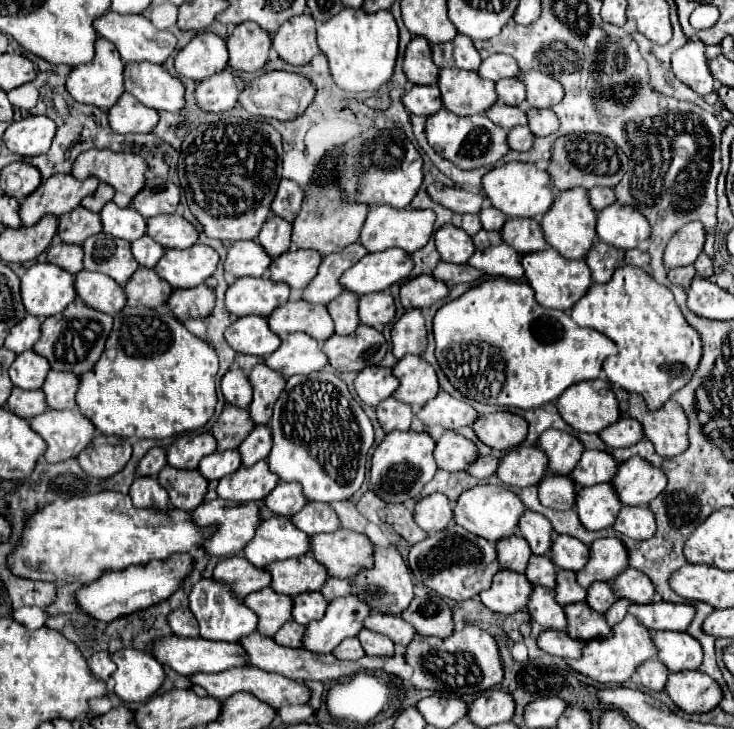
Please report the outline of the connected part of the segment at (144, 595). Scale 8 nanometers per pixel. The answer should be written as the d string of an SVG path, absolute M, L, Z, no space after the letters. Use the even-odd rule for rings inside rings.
M186 559L186 563L148 563L146 567L128 567L126 571L112 571L112 575L102 575L88 587L78 591L78 605L82 611L102 619L112 621L120 615L130 615L140 609L146 609L158 601L168 599L180 585L180 581L190 575L194 559Z

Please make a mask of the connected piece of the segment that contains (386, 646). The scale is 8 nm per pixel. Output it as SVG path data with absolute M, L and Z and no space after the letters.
M362 629L358 633L358 639L360 639L366 655L392 655L394 653L394 643L382 633Z

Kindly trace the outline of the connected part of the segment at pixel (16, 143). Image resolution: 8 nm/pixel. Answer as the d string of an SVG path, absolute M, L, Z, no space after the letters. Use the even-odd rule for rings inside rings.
M30 115L22 121L12 123L4 131L6 147L22 157L42 155L50 149L56 135L56 123L46 115Z

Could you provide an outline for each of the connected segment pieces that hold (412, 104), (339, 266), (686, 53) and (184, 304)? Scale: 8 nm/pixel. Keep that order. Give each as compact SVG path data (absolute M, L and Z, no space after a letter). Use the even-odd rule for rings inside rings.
M414 85L410 91L404 93L402 97L404 107L412 113L412 115L434 115L442 109L442 99L440 99L440 89L438 85Z
M350 243L348 247L344 247L338 253L330 253L322 259L318 275L310 281L310 285L304 289L302 299L310 301L310 303L330 303L330 299L336 299L344 287L340 283L342 273L352 267L354 263L358 263L364 255L366 255L366 247L362 247L362 243Z
M692 39L672 53L672 69L676 77L700 97L714 91L716 81L710 73L710 61L706 59L706 45L700 39Z
M198 285L194 289L176 289L168 299L168 307L180 321L192 317L204 319L212 313L214 301L216 301L214 289L208 285Z

